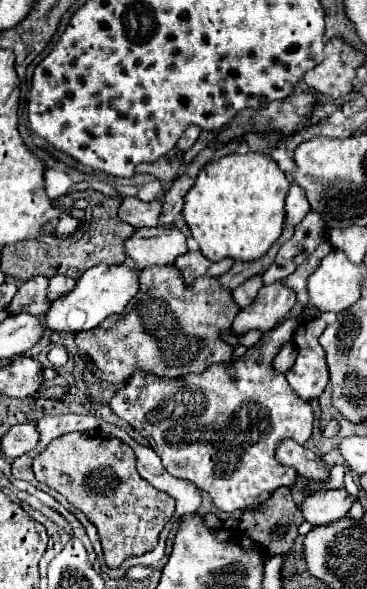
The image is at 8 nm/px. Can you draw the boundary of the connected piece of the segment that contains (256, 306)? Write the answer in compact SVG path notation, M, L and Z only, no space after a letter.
M281 281L263 285L259 289L257 299L247 307L241 309L239 315L233 321L233 333L247 333L247 331L261 331L267 333L271 331L295 305L295 293L285 289Z

